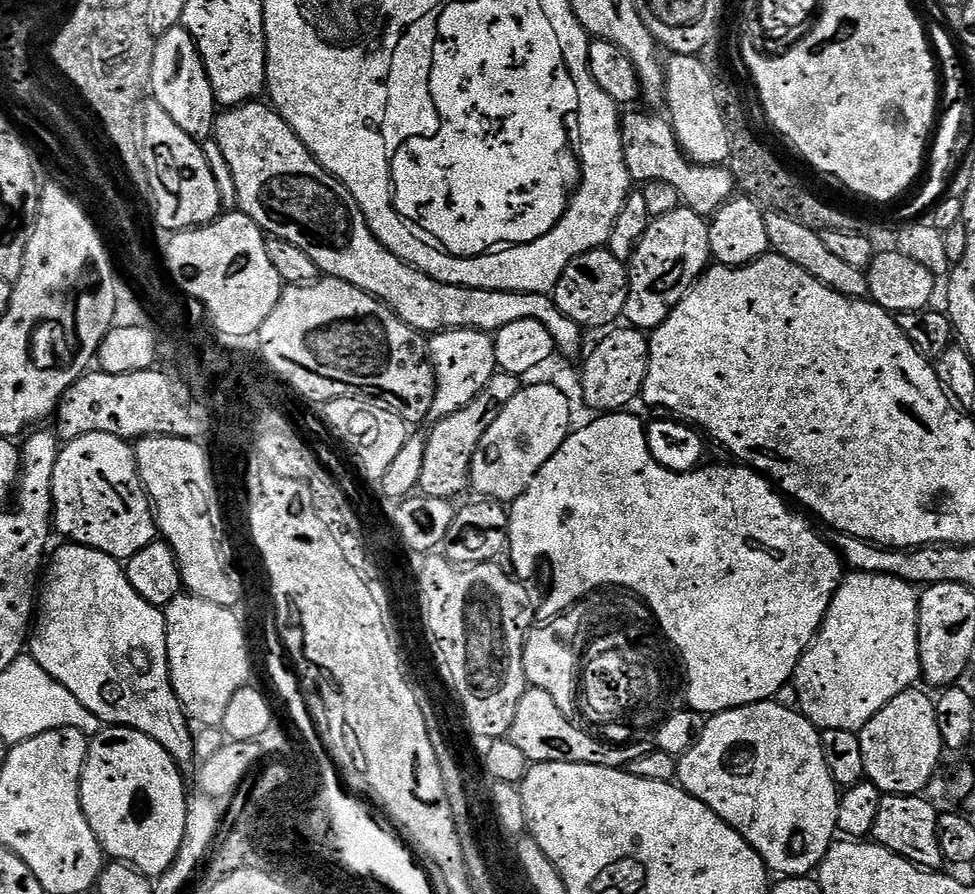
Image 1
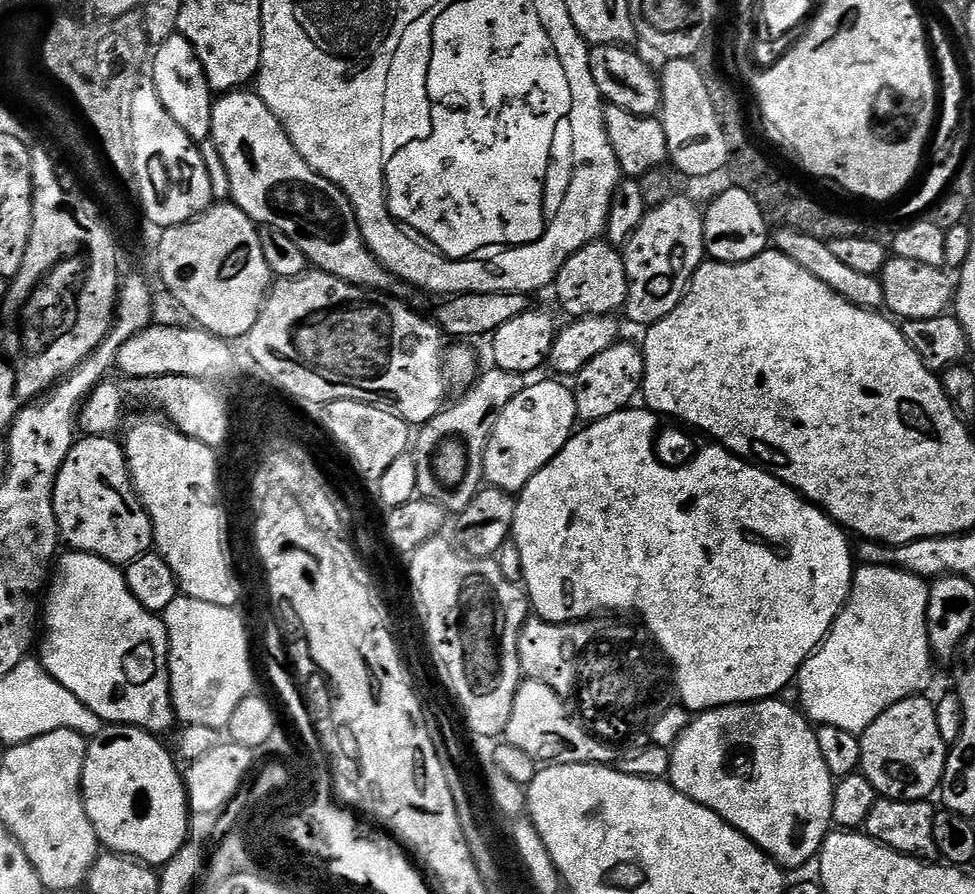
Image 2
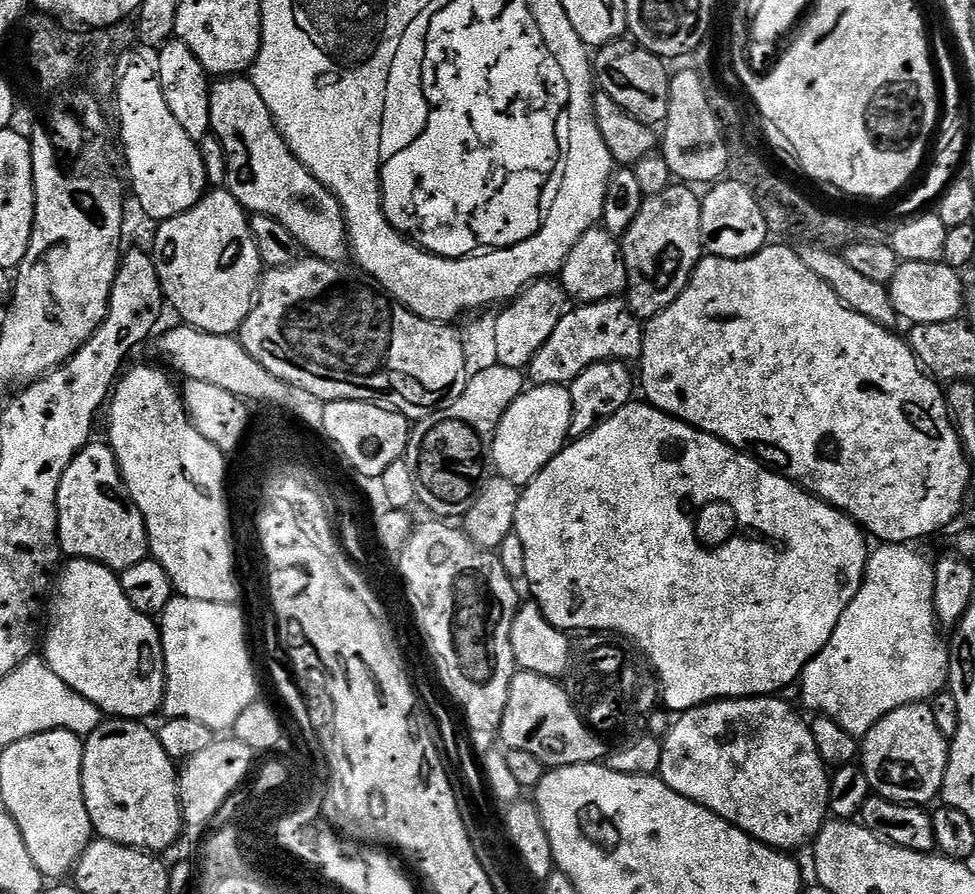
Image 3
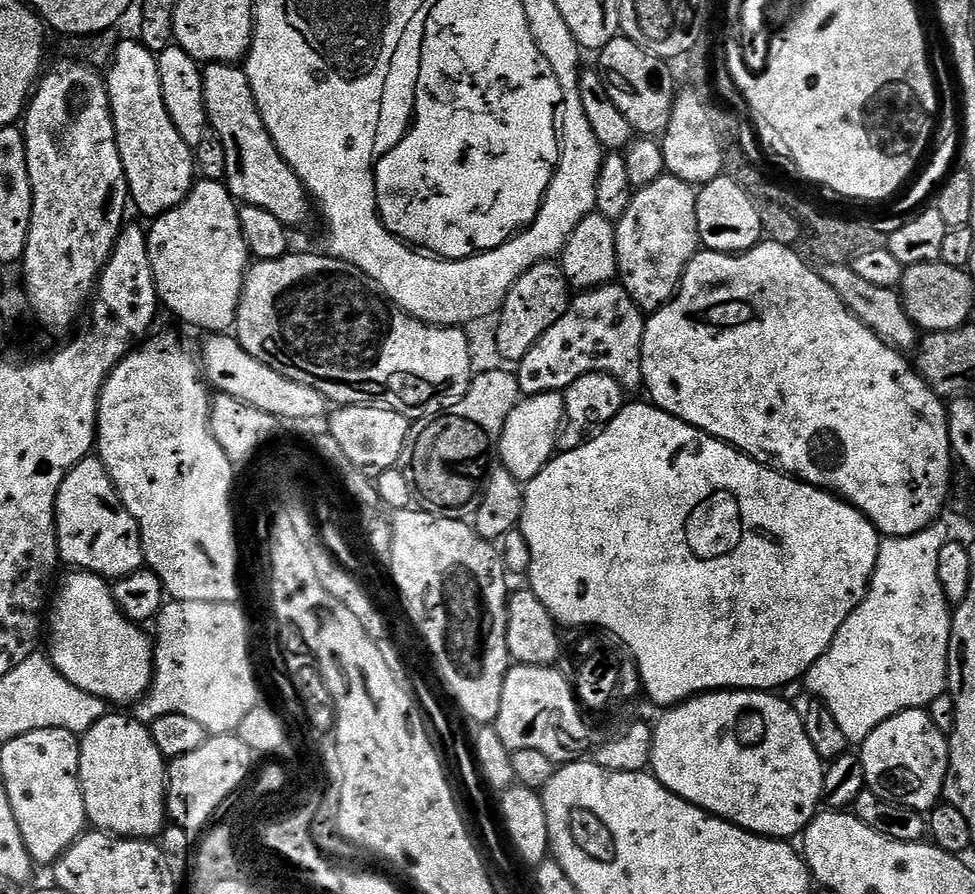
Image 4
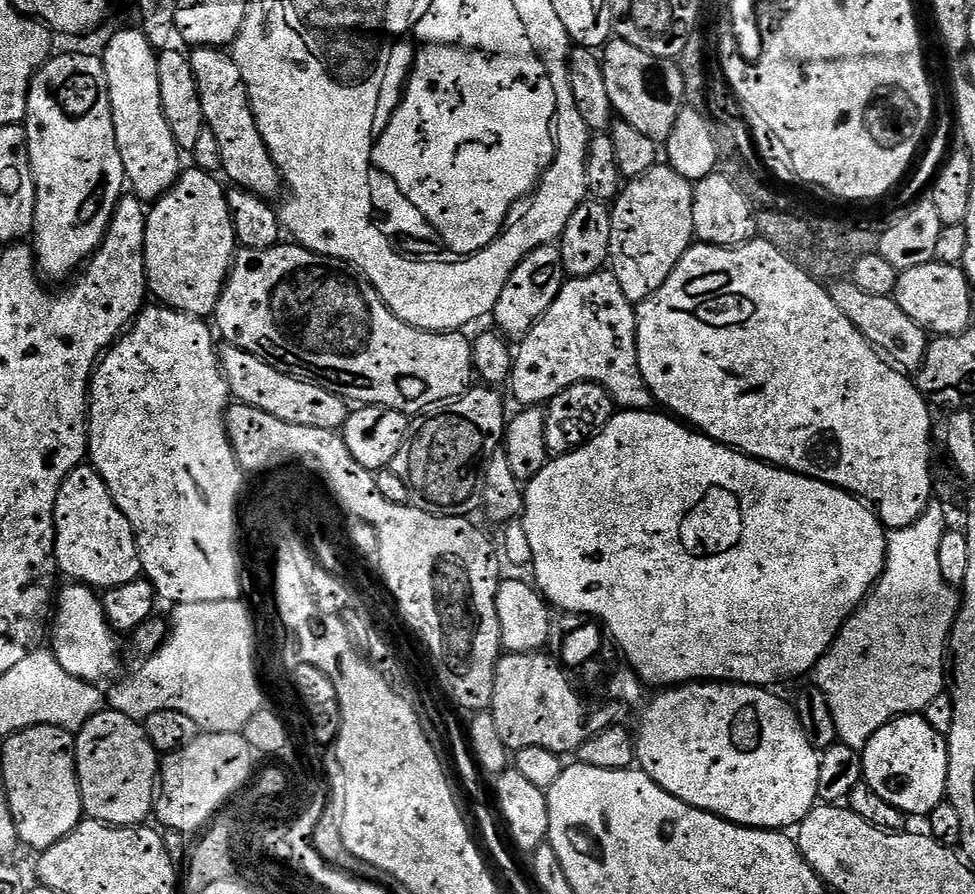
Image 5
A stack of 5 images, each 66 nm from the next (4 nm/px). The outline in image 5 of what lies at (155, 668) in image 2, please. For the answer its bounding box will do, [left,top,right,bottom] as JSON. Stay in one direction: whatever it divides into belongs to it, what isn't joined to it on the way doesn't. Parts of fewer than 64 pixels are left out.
[50,582,120,682]

